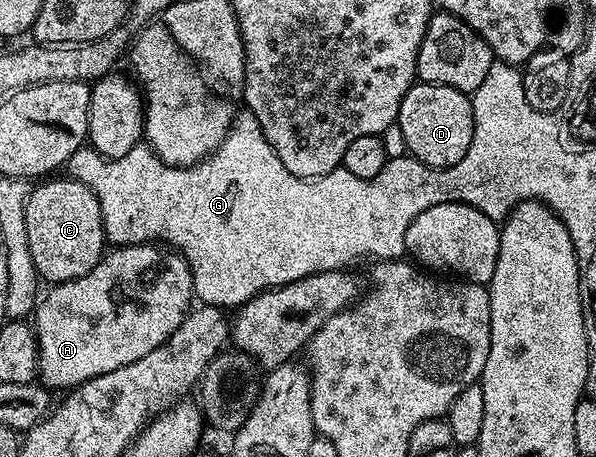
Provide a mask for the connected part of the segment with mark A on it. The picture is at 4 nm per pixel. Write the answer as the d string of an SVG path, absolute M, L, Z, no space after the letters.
M152 243L110 250L91 273L50 286L48 290L49 296L35 307L35 330L39 379L49 389L72 389L103 373L123 369L123 365L131 365L131 361L139 361L139 357L147 357L147 353L162 347L171 333L179 329L191 310L189 302L195 299L191 269L180 251Z

